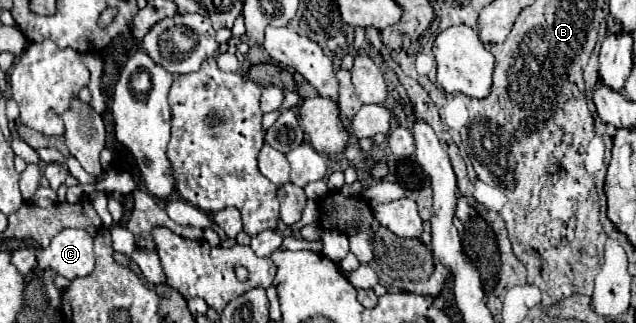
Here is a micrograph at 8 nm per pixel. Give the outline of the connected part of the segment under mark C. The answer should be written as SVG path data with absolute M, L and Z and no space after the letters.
M63 229L51 239L49 247L37 255L37 261L41 269L51 267L67 279L89 275L95 265L93 237L81 229Z

